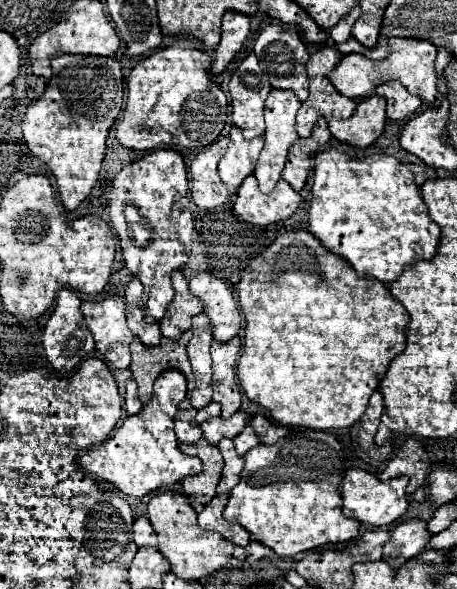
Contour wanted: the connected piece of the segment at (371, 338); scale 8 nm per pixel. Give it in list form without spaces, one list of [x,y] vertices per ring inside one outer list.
[[[290,231],[290,233],[278,235],[274,239],[274,243],[262,255],[254,257],[252,263],[244,269],[244,275],[238,283],[238,299],[240,299],[240,307],[244,311],[244,317],[246,317],[246,337],[244,337],[244,349],[242,349],[240,361],[238,361],[238,379],[240,379],[240,385],[246,393],[246,397],[250,401],[258,403],[260,407],[268,409],[272,419],[280,425],[300,425],[300,427],[322,429],[322,431],[352,427],[364,415],[370,395],[378,389],[378,383],[384,377],[390,359],[400,355],[406,347],[408,315],[406,315],[406,309],[390,295],[388,287],[380,281],[358,277],[356,271],[346,261],[342,261],[342,257],[326,251],[322,247],[322,243],[308,231]]]

